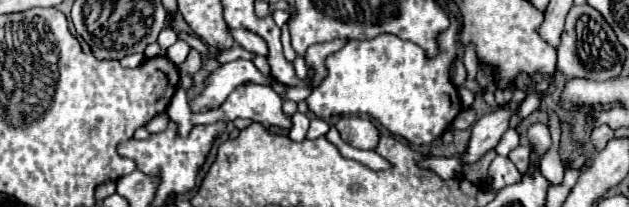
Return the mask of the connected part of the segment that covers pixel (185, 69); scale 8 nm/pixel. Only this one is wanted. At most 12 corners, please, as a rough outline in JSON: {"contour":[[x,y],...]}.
{"contour":[[191,49],[187,59],[177,65],[179,75],[201,69],[199,51]]}

